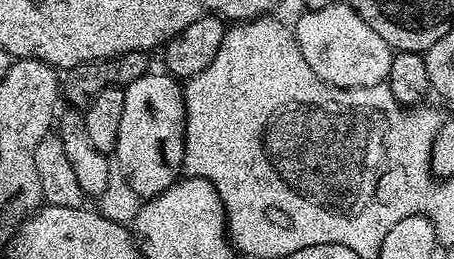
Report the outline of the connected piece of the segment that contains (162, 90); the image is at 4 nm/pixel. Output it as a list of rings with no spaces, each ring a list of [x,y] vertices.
[[[148,72],[131,82],[123,94],[124,115],[113,158],[120,175],[140,199],[146,200],[171,187],[182,173],[187,120],[183,89],[180,81],[166,72]]]

